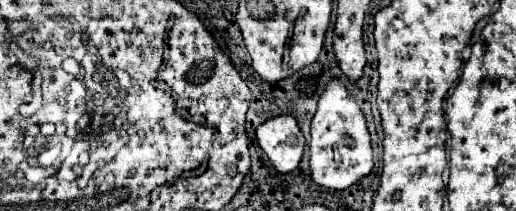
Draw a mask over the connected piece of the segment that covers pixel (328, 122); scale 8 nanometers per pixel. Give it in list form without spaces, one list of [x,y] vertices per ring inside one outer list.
[[[333,79],[319,99],[319,109],[311,121],[309,155],[311,179],[325,189],[349,189],[373,169],[371,137],[367,131],[365,117],[339,79]]]

